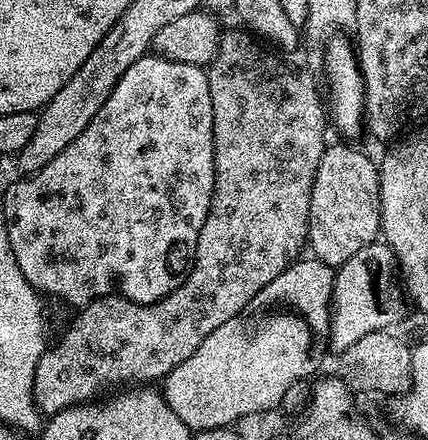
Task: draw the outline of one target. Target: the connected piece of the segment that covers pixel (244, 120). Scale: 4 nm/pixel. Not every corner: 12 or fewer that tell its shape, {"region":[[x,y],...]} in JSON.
{"region":[[241,28],[207,67],[193,267],[105,294],[35,368],[52,416],[164,380],[302,253],[327,106]]}

